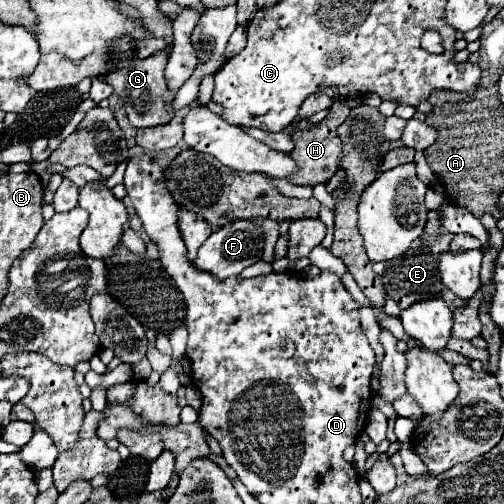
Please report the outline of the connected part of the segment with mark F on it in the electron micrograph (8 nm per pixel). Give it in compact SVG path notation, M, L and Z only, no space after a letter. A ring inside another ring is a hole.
M234 220L234 222L230 222L230 226L226 224L220 230L210 234L210 238L200 246L198 256L192 260L192 266L196 270L208 272L208 274L222 280L222 278L228 278L228 276L236 276L246 266L258 262L260 256L262 256L262 248L264 248L262 230L258 226L254 226L250 220Z

